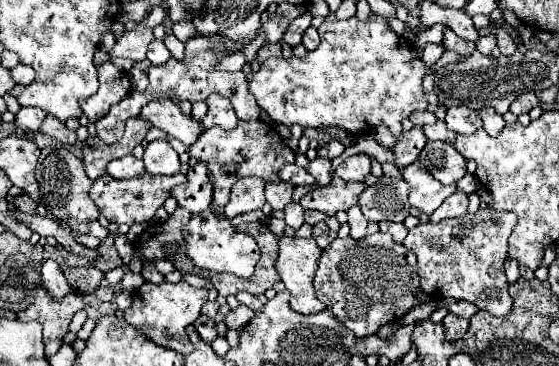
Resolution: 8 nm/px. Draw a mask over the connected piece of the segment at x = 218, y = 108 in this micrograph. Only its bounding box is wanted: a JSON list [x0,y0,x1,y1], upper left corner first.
[201,93,239,129]

